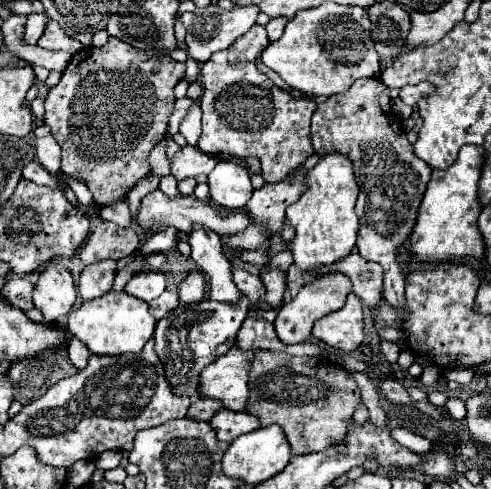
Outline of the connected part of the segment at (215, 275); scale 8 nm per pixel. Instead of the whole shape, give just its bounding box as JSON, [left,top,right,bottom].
[187,229,241,303]

